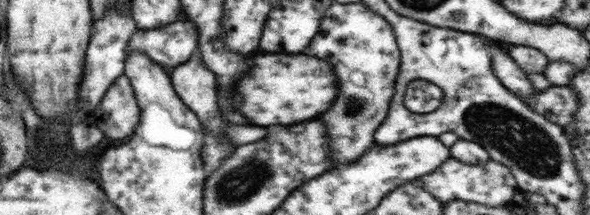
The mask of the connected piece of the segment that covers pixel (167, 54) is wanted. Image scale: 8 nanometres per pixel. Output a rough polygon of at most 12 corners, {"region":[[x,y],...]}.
{"region":[[188,19],[137,28],[126,56],[140,51],[170,70],[196,54],[198,25]]}

